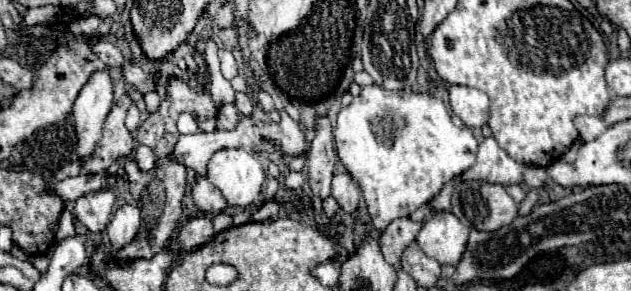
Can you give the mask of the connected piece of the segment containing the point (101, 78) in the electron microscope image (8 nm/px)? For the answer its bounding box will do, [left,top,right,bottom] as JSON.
[73,70,113,158]

